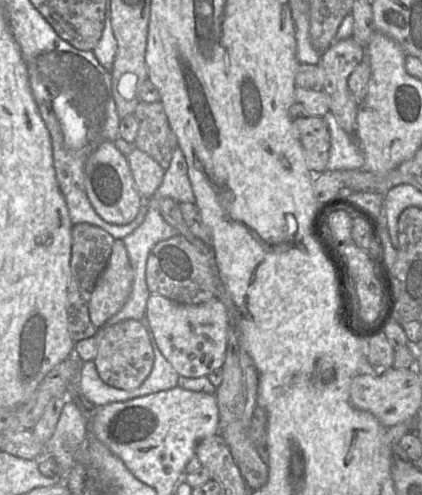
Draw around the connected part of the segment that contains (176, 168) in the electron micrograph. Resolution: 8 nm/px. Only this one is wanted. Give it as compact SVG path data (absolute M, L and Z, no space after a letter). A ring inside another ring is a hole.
M181 149L174 151L170 166L154 196L168 197L178 203L195 204L194 192L188 177L188 167Z

